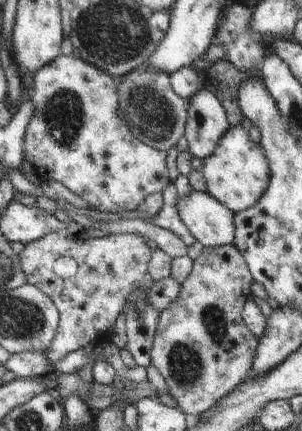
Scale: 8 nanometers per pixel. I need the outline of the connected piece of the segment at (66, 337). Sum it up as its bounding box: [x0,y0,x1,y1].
[19,232,151,364]

